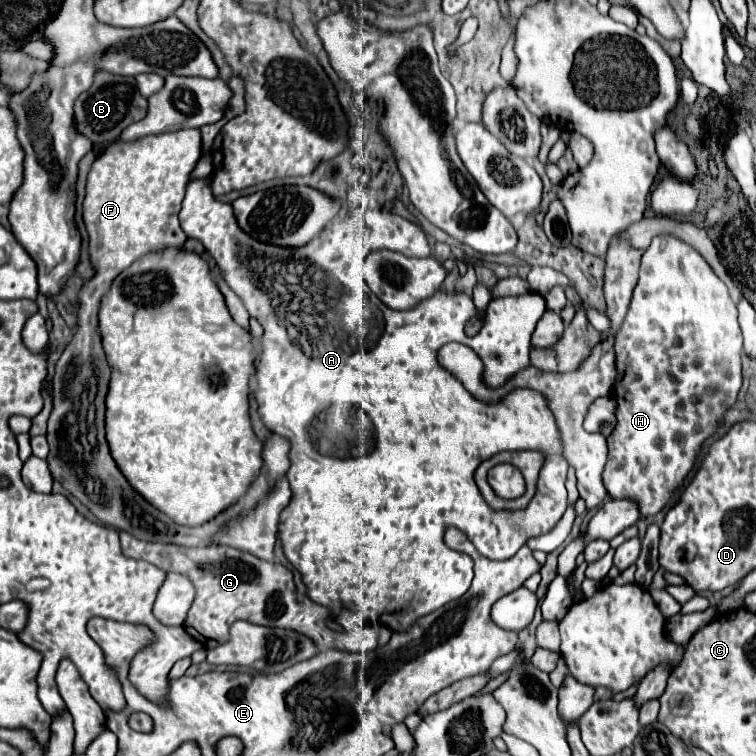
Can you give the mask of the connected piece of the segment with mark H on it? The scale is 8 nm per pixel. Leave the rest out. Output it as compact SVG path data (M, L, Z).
M658 236L652 240L648 250L642 256L642 266L640 266L640 278L632 294L632 302L628 308L628 314L624 318L622 328L614 336L614 350L616 350L616 380L612 386L610 396L616 400L616 428L608 436L608 462L602 474L604 486L610 494L612 500L632 500L638 504L640 516L654 516L658 514L672 498L674 490L678 490L684 484L684 478L688 472L692 472L696 458L702 450L702 444L716 434L720 418L736 404L738 392L742 388L742 332L738 324L738 310L736 304L732 302L726 284L714 274L714 270L702 260L702 256L688 246L686 242L674 238L674 236Z

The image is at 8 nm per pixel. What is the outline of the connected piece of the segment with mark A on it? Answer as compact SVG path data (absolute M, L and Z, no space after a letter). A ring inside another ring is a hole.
M194 180L188 184L188 190L186 190L186 198L184 198L184 204L182 204L182 210L180 210L180 224L182 224L182 230L186 232L188 238L198 238L204 248L210 252L210 256L216 260L218 268L222 270L224 274L224 280L230 284L230 288L242 298L244 306L248 308L250 316L254 316L262 326L264 326L264 336L262 336L262 354L260 354L260 364L258 364L258 372L256 372L256 378L258 378L258 390L256 390L256 402L258 402L258 412L260 412L260 418L264 422L264 426L280 436L284 436L286 440L290 440L290 470L286 474L288 482L290 482L290 488L292 488L292 500L288 504L286 510L282 510L280 514L280 524L278 524L278 534L280 534L280 540L282 540L282 546L284 546L284 554L288 556L288 560L300 570L302 574L302 580L304 584L308 586L308 596L326 606L326 608L332 608L332 604L340 604L340 606L347 606L352 612L359 614L370 614L371 620L377 620L382 625L387 626L390 630L406 630L410 628L410 624L420 618L420 616L426 616L434 610L438 610L440 606L448 604L450 600L456 600L456 596L462 596L468 588L470 588L470 582L472 582L473 573L473 560L467 554L460 554L460 552L454 552L452 548L448 548L444 544L444 532L448 528L458 528L460 532L464 532L468 536L468 540L476 546L476 550L480 550L482 556L490 556L492 560L506 560L506 558L512 558L520 546L524 546L524 542L530 538L530 536L540 536L540 534L548 534L550 530L554 530L554 526L560 522L562 514L566 512L566 506L568 506L568 494L566 494L566 472L568 472L568 462L564 458L564 444L562 444L562 436L560 436L560 430L556 426L556 418L552 414L552 410L548 408L548 400L546 396L542 396L542 392L538 390L532 390L532 388L516 388L512 390L508 396L504 396L500 402L482 402L478 398L474 398L466 388L464 384L454 376L450 374L446 368L440 366L438 362L438 350L448 344L448 342L460 342L460 344L466 344L470 346L482 360L484 360L484 372L486 372L486 382L492 384L492 386L498 386L498 384L504 384L514 372L518 372L518 368L524 368L528 364L528 354L530 354L530 336L536 328L536 322L540 320L540 316L546 312L546 302L544 298L538 294L538 292L528 292L528 294L522 294L522 296L502 296L502 298L494 298L490 304L488 304L488 316L484 318L484 328L480 330L478 336L474 338L468 338L464 334L464 324L476 316L476 308L472 304L472 298L464 292L442 292L442 290L436 290L428 300L422 300L416 308L412 310L390 310L386 308L382 302L370 302L370 308L366 310L366 326L344 326L344 310L342 310L342 302L332 302L332 300L340 300L344 296L344 288L342 284L336 280L336 272L342 270L348 260L354 260L354 258L366 258L372 250L376 248L392 248L396 252L400 252L400 240L408 240L408 234L424 234L422 226L416 224L416 222L410 222L406 218L400 218L396 214L390 214L390 212L384 212L380 208L368 208L362 216L346 216L342 214L340 220L324 230L318 238L314 238L310 244L302 246L302 248L274 248L274 246L268 246L268 244L262 244L254 238L250 238L248 234L244 234L236 220L234 220L234 214L232 214L232 206L230 204L224 204L220 200L214 198L212 194L212 188L210 184L204 184L204 180ZM334 404L348 404L348 406L358 406L362 408L370 422L374 424L374 448L370 448L370 452L366 452L366 456L354 456L354 460L334 460L332 456L322 456L316 448L314 448L314 442L310 440L310 434L308 434L308 428L314 420L314 416L318 416L318 412L324 412L326 408L334 406ZM504 450L536 450L536 452L542 452L544 454L544 466L540 470L540 476L538 476L538 486L536 486L536 494L534 498L530 500L530 504L522 510L494 510L486 504L486 500L482 498L480 494L480 488L476 486L476 478L474 478L474 472L476 468L492 458L494 454L498 452L504 452Z

